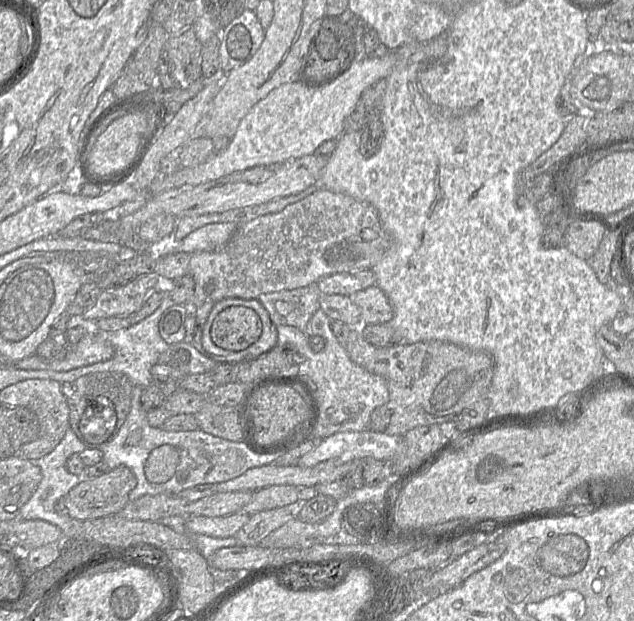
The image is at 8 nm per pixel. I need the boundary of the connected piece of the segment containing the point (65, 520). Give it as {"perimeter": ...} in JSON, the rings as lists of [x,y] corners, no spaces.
{"perimeter":[[[70,426],[66,430],[62,440],[50,453],[39,459],[30,460],[40,468],[42,479],[31,498],[22,506],[20,518],[39,519],[54,524],[62,530],[65,539],[83,537],[83,520],[74,519],[69,514],[59,514],[55,510],[55,502],[65,496],[81,481],[82,476],[68,472],[66,469],[66,461],[72,454],[79,454],[85,448],[84,444],[78,439]]]}

